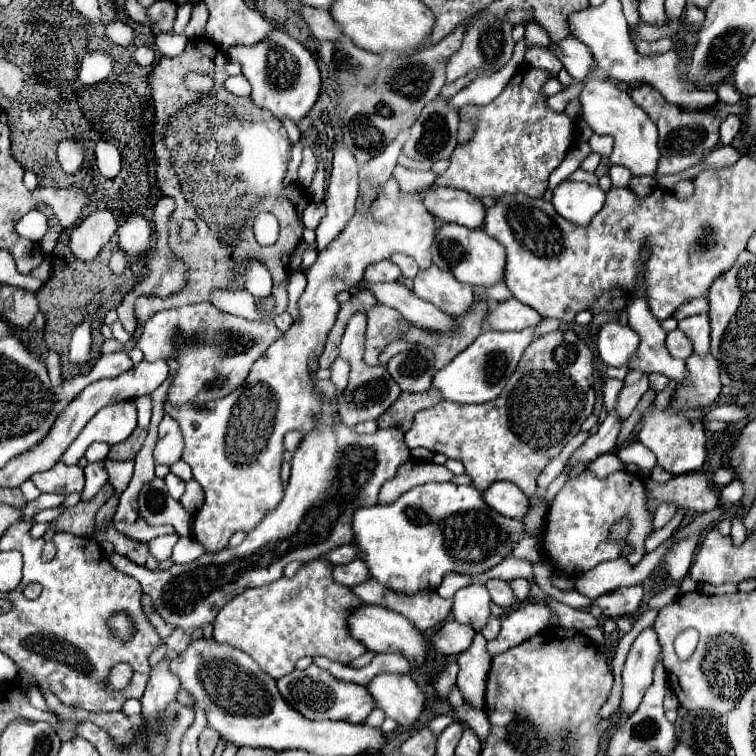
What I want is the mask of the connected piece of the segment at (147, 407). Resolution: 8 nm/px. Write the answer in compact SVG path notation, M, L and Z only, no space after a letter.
M139 397L137 399L137 413L139 413L139 427L147 429L149 419L151 419L151 399L149 397Z

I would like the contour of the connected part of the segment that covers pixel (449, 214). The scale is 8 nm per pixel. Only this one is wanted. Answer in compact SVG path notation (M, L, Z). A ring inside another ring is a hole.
M439 187L427 195L425 207L443 223L459 223L469 229L483 229L485 205L467 191Z

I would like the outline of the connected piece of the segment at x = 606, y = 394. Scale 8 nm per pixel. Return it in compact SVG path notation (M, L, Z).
M607 377L607 379L603 381L601 393L603 393L603 403L605 403L607 409L613 409L613 407L615 407L617 395L619 395L621 387L623 387L623 379L609 379L609 377Z

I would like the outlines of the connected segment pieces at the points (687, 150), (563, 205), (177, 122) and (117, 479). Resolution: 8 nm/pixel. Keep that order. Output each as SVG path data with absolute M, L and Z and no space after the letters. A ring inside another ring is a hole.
M639 85L633 87L629 91L629 95L633 97L633 101L643 107L643 111L655 121L655 125L659 127L659 147L661 153L665 157L671 155L691 155L691 153L709 153L717 143L719 143L719 123L729 115L729 113L737 113L743 115L743 105L719 105L719 115L713 115L709 111L701 111L701 113L681 113L679 109L675 109L673 105L667 105L667 101L663 99L663 95L653 89L651 85Z
M561 181L553 191L555 211L577 225L587 225L595 213L603 207L605 193L599 185L579 183L579 181Z
M193 39L189 41L187 49L177 55L177 57L163 57L151 77L151 95L155 101L155 127L153 127L153 143L155 143L155 155L157 155L157 179L163 195L169 195L175 199L177 209L169 221L169 233L171 233L171 247L177 251L183 261L189 265L189 277L187 285L183 287L181 293L167 297L167 299L157 299L157 297L139 297L135 303L135 313L137 321L141 323L139 327L145 325L151 315L163 309L171 307L181 307L189 303L203 303L211 301L211 293L217 289L231 289L231 291L241 291L243 289L243 279L239 273L239 265L243 265L249 257L259 259L273 275L273 285L283 283L289 277L287 269L287 259L291 251L299 245L303 239L303 221L301 216L304 209L309 204L309 197L303 195L303 189L299 185L283 185L285 171L287 171L287 159L291 155L291 141L285 135L285 127L271 111L263 107L255 107L251 103L251 97L237 97L225 91L223 81L227 77L225 73L225 63L227 55L221 51L215 43L209 39ZM197 71L205 73L215 81L213 91L187 91L183 79L187 73ZM261 211L269 211L279 219L279 241L269 247L261 247L255 237L253 237L253 221ZM183 219L191 219L197 225L197 233L189 241L179 239L179 223Z
M105 459L105 467L107 467L107 473L109 473L109 483L117 491L123 491L125 485L129 483L131 475L133 475L133 461L111 461L111 459Z

